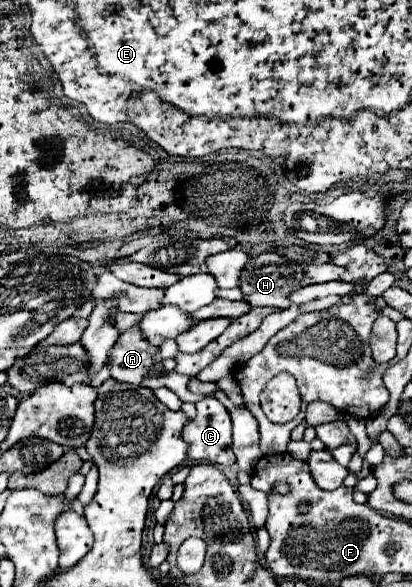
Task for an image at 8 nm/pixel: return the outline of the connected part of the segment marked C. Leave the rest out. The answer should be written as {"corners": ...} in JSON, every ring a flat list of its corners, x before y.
{"corners":[[203,397,197,403,197,417,183,427,183,439,189,443,187,461,235,463,231,449,231,417,215,397]]}

